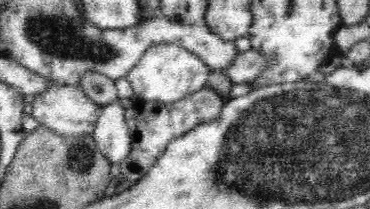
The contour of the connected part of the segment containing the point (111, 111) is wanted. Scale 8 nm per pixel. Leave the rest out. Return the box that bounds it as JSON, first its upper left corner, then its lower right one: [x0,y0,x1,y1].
[92,100,132,165]

